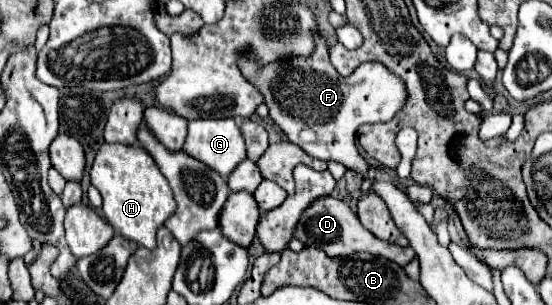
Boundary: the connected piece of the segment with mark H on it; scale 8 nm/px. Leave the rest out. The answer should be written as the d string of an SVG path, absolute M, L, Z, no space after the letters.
M105 142L95 156L91 184L103 196L103 214L107 222L127 240L153 250L157 228L163 226L163 222L175 212L177 204L173 200L167 178L161 174L149 152L133 144L125 146Z

